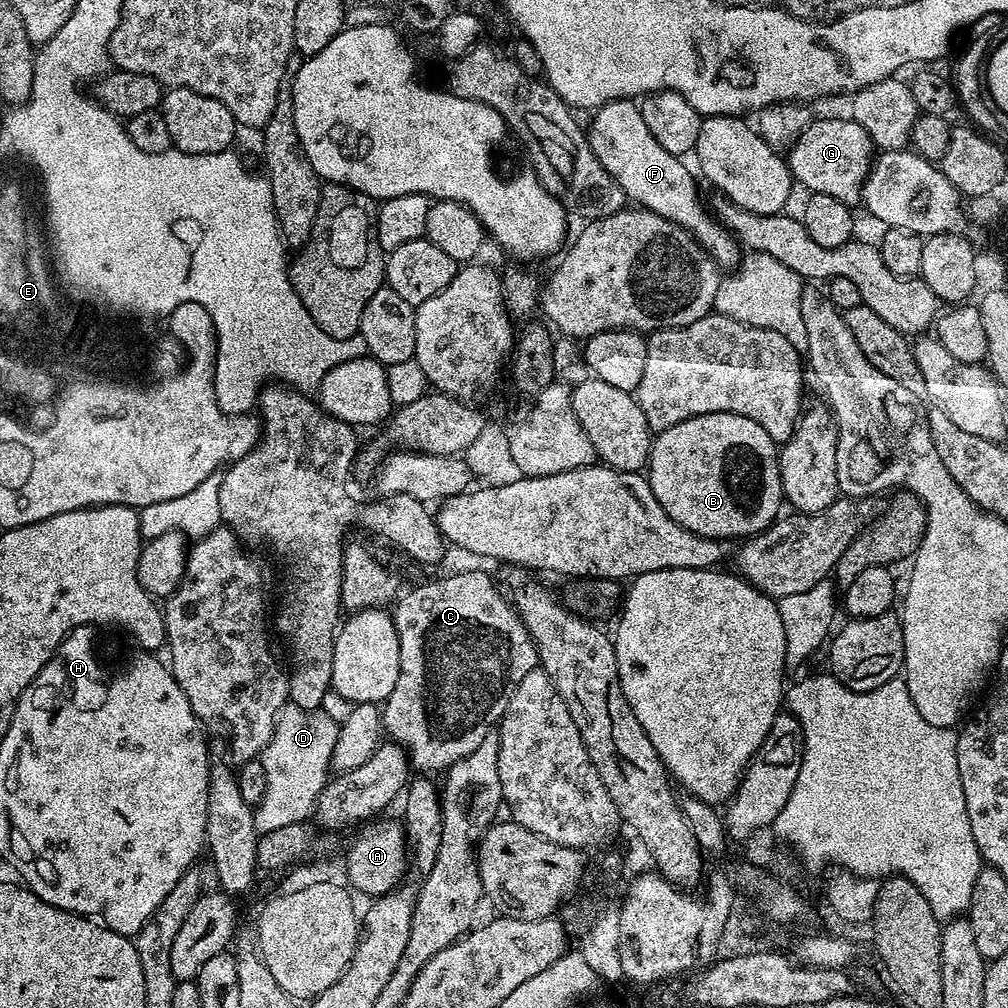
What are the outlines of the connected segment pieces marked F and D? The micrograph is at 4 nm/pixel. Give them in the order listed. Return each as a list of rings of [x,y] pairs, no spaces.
[[[635,99],[611,100],[609,104],[595,109],[591,113],[586,131],[598,162],[602,162],[606,174],[610,174],[610,178],[614,178],[618,186],[622,186],[625,197],[633,205],[650,210],[685,228],[721,269],[732,270],[741,263],[741,245],[709,211],[705,201],[704,204],[700,201],[694,172],[692,177],[691,170],[684,165],[685,161],[670,154],[670,150],[665,150],[655,140],[654,134],[650,134],[650,129],[642,118],[640,105]]]
[[[295,706],[280,709],[274,735],[258,757],[262,770],[266,770],[266,794],[262,794],[262,802],[255,805],[252,813],[257,833],[302,824],[313,815],[320,791],[330,779],[334,742],[338,742],[340,729],[337,717],[326,713],[324,710],[304,712]]]

